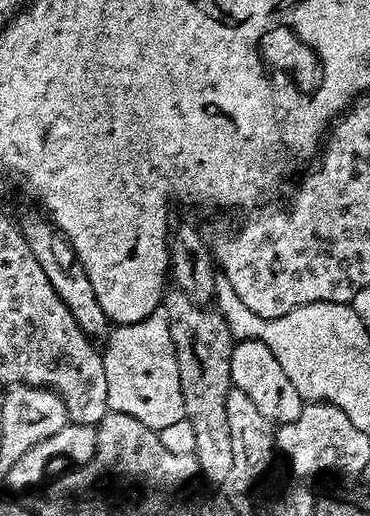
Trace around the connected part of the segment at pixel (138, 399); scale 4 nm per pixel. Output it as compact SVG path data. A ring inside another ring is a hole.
M155 311L135 324L115 326L106 343L106 351L104 349L101 356L108 379L108 403L112 415L132 419L159 437L171 427L190 420L180 391L180 371L176 367L170 322L163 312Z

